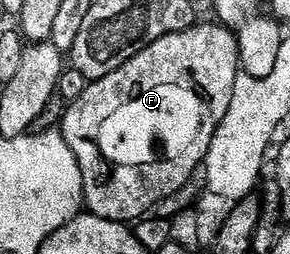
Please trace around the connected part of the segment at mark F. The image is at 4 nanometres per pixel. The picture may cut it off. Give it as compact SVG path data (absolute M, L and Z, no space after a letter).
M196 23L185 31L157 39L117 71L90 82L87 90L66 106L61 132L81 167L83 203L90 216L120 223L138 222L159 202L181 191L192 180L195 168L206 162L215 128L229 111L235 80L241 72L238 39L226 25L214 24Z

